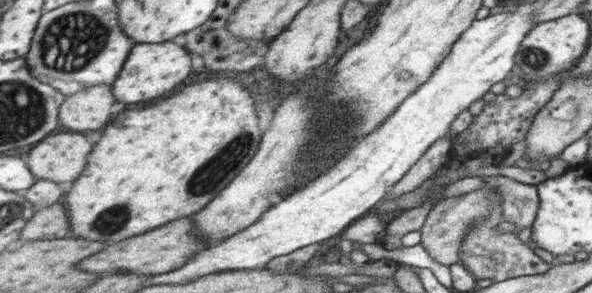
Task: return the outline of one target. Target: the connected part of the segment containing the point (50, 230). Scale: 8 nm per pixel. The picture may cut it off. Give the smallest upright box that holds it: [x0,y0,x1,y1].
[21,196,72,244]

